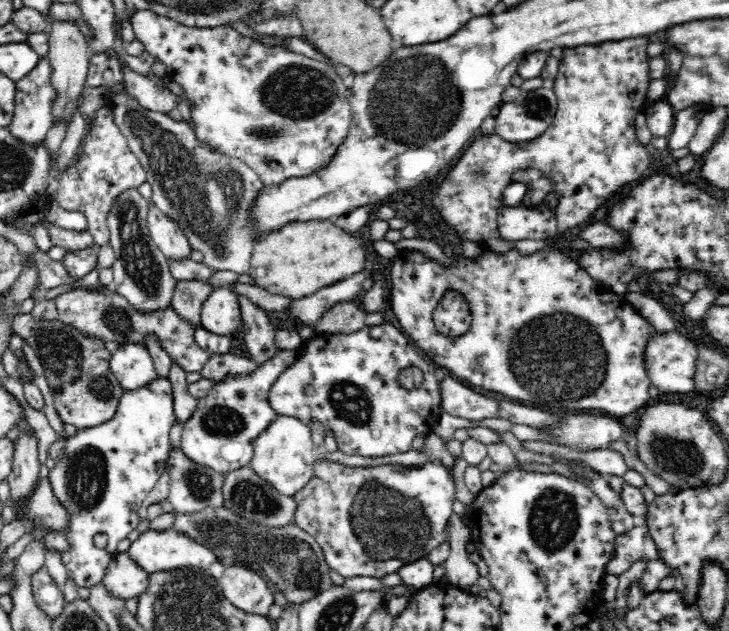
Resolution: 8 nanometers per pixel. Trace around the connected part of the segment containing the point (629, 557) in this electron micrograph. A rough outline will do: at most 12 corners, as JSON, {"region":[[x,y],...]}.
{"region":[[647,526],[616,537],[606,572],[618,576],[636,561],[661,558]]}

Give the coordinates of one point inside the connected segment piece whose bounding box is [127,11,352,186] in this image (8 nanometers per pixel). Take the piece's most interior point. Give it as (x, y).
(284, 114)

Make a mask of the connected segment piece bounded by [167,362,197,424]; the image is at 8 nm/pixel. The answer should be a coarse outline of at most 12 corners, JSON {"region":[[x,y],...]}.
{"region":[[172,362],[175,420],[183,424],[197,408],[186,374]]}

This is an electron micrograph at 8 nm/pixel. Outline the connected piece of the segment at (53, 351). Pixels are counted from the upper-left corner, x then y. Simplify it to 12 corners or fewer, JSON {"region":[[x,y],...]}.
{"region":[[58,319],[11,328],[40,358],[56,410],[108,422],[125,391],[106,343]]}

